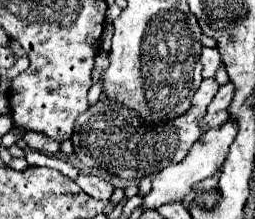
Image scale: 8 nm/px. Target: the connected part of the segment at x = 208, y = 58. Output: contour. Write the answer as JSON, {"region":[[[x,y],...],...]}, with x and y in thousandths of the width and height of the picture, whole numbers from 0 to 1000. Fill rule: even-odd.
{"region":[[[800,215],[792,251],[784,251],[784,288],[792,288],[792,352],[839,352],[855,297],[863,297],[863,242],[847,215]]]}

